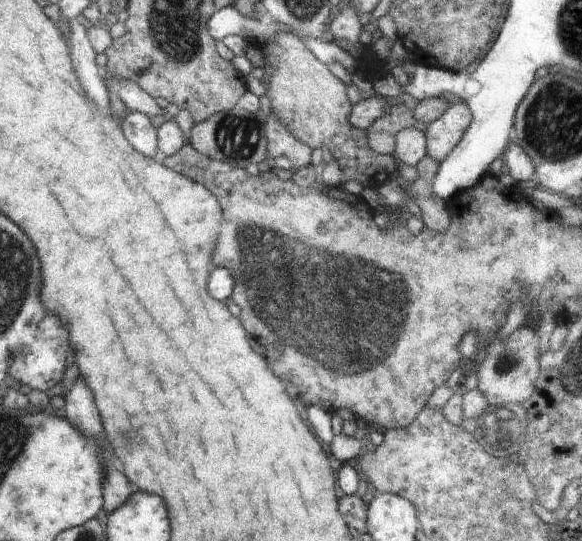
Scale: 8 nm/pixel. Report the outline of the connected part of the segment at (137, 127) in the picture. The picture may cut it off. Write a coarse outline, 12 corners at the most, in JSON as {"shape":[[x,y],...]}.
{"shape":[[142,112],[123,116],[125,135],[146,157],[158,158],[157,124]]}

